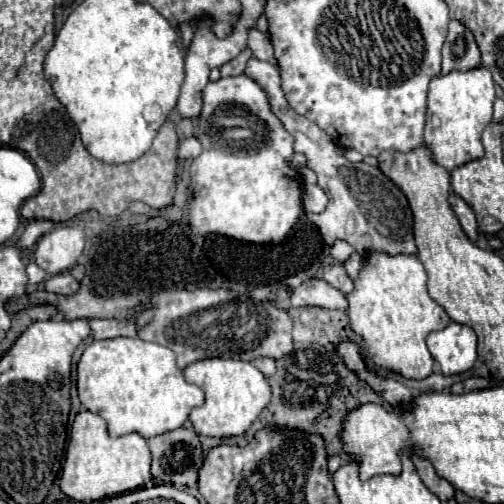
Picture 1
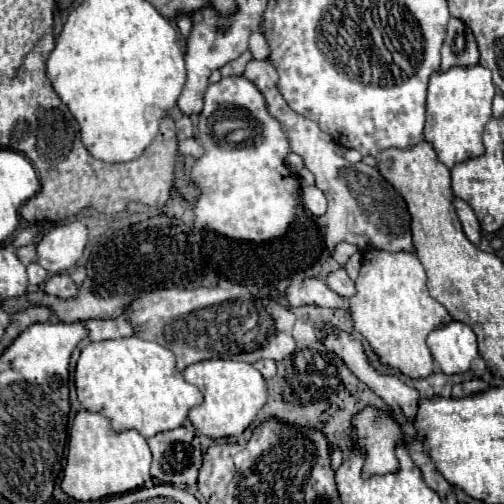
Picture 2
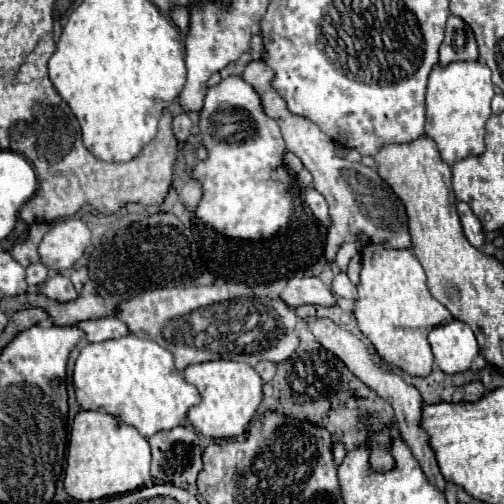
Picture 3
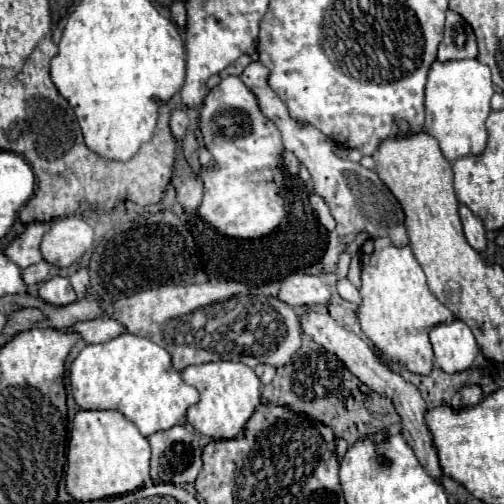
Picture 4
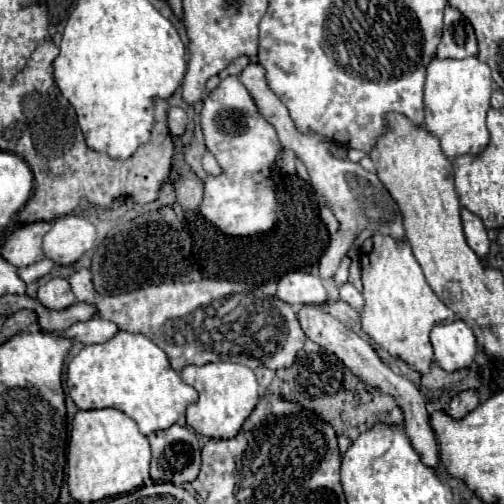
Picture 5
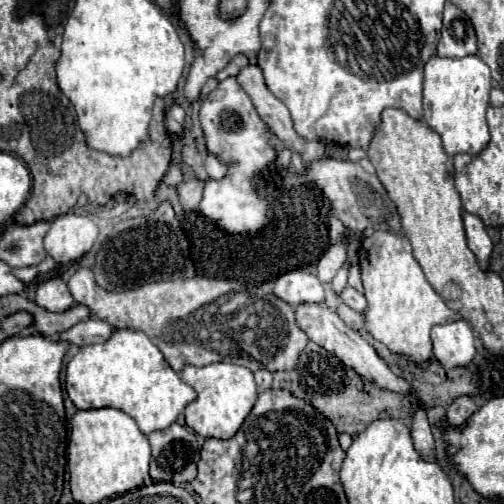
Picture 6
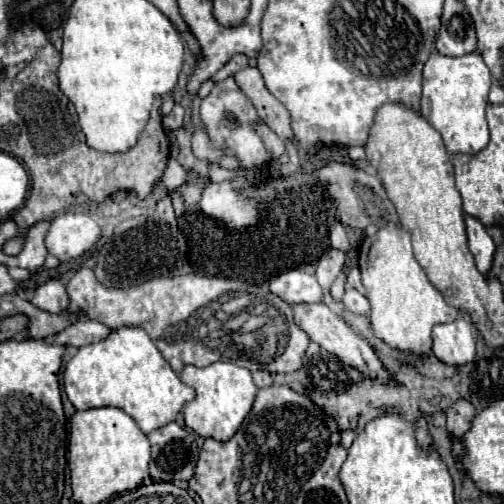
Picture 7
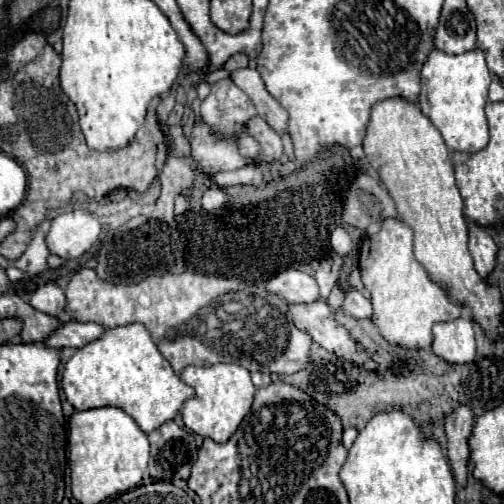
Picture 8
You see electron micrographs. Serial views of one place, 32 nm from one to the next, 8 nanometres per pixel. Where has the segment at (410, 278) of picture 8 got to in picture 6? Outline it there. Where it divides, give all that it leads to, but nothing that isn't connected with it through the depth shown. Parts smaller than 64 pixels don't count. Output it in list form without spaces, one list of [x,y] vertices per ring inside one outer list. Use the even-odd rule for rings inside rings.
[[[374,232],[370,236],[370,244],[366,238],[360,246],[360,270],[364,296],[368,302],[364,312],[364,328],[390,352],[400,354],[426,370],[432,358],[432,326],[452,322],[458,314],[452,312],[428,284],[420,264],[412,256],[412,246],[406,234]]]

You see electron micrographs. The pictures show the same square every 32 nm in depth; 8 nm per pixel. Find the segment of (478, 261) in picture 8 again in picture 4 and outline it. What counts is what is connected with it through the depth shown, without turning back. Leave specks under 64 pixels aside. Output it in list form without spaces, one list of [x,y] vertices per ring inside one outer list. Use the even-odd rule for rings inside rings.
[[[460,204],[460,220],[462,220],[462,226],[464,226],[464,234],[466,234],[466,240],[468,244],[478,250],[478,252],[484,252],[486,248],[486,230],[484,230],[484,224],[478,216],[474,216],[470,212],[468,206]]]

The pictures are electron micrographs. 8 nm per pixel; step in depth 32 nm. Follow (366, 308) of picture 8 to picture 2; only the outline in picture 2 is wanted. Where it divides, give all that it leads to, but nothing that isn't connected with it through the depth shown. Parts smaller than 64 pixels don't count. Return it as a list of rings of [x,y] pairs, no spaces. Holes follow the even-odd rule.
[[[338,268],[338,270],[330,272],[328,278],[326,278],[326,282],[328,282],[328,286],[330,286],[332,290],[340,292],[340,296],[344,296],[344,298],[350,298],[350,296],[356,292],[354,282],[348,278],[348,274],[346,274],[344,268]]]

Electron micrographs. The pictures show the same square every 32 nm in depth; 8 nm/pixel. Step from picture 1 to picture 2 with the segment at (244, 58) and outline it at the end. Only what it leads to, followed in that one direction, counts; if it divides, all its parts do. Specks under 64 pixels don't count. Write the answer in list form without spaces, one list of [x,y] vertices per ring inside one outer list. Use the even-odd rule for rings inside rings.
[[[246,50],[246,52],[244,52],[244,54],[240,54],[236,60],[228,62],[224,68],[220,68],[222,76],[238,76],[238,74],[242,74],[250,58],[252,58],[252,52],[250,52],[250,50]]]

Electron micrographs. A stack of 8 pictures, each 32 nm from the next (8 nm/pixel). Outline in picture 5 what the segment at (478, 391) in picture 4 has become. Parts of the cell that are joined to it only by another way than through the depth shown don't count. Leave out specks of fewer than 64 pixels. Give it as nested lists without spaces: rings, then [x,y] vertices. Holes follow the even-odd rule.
[[[464,390],[460,394],[456,394],[452,400],[450,400],[450,406],[448,406],[448,412],[450,416],[454,418],[462,418],[464,414],[468,414],[470,410],[474,410],[478,406],[478,392],[476,390]]]

